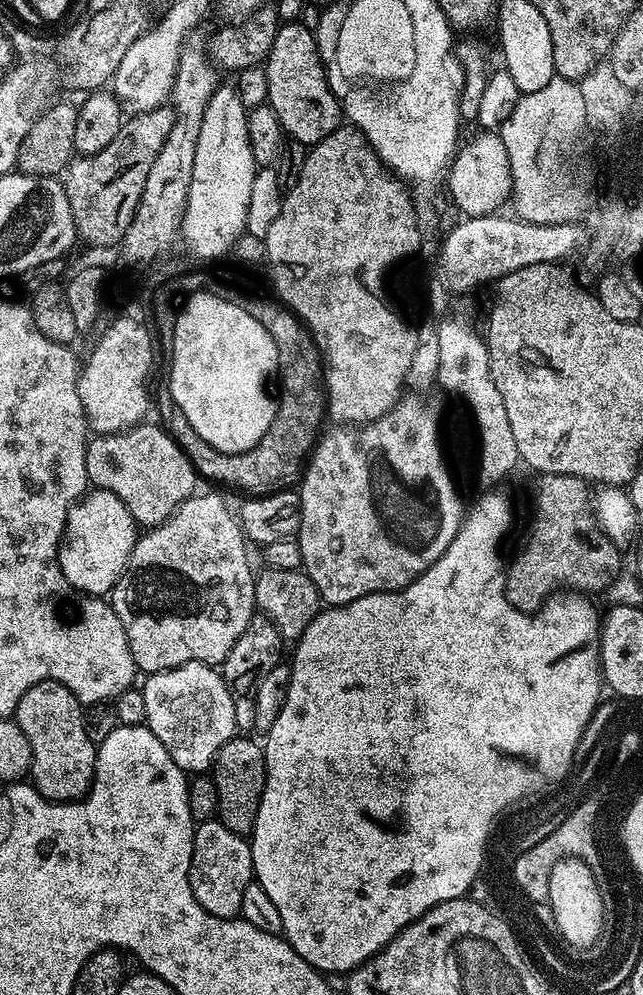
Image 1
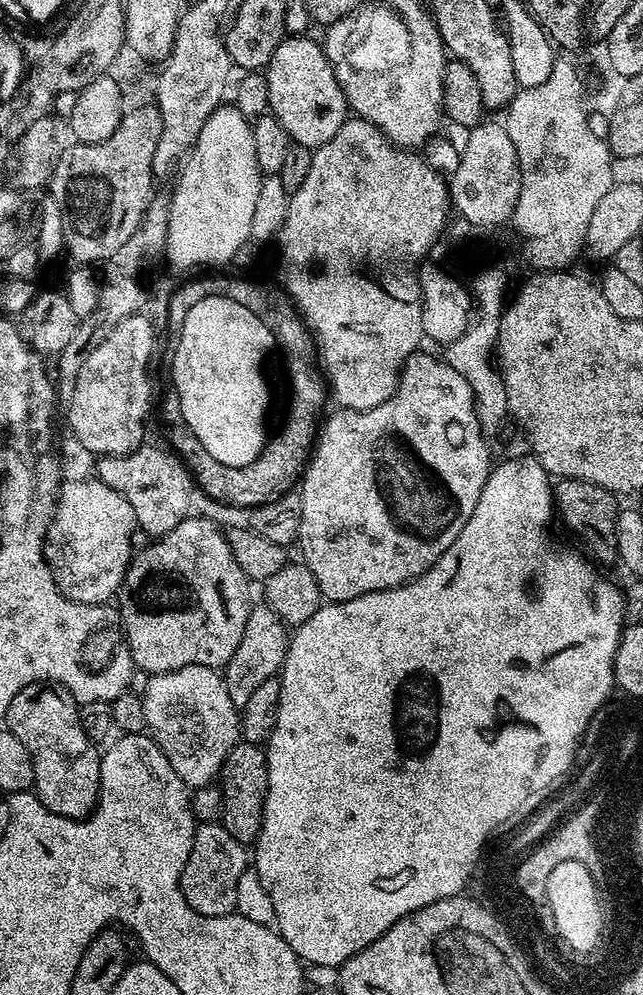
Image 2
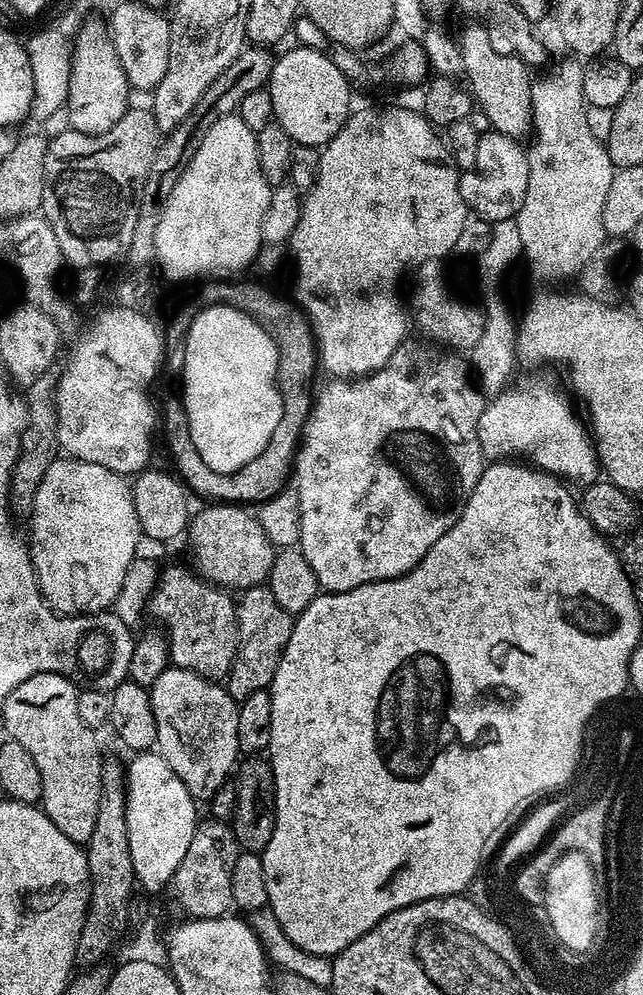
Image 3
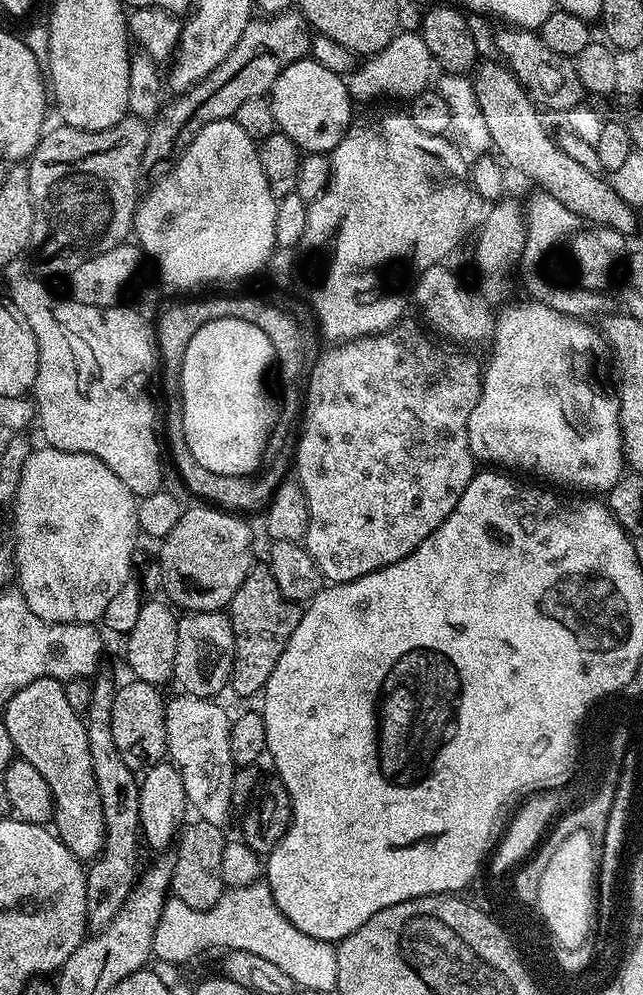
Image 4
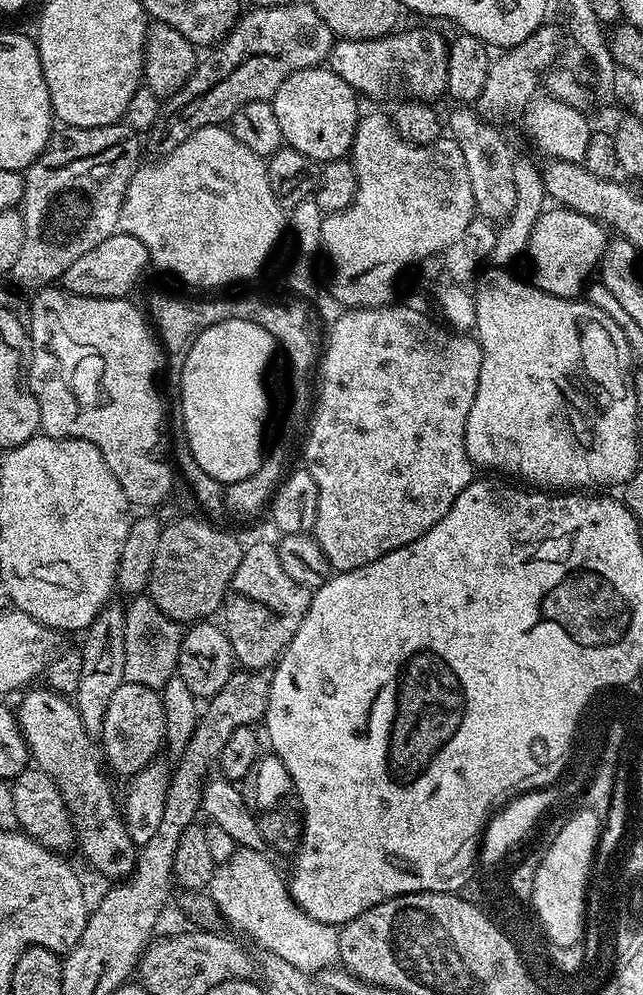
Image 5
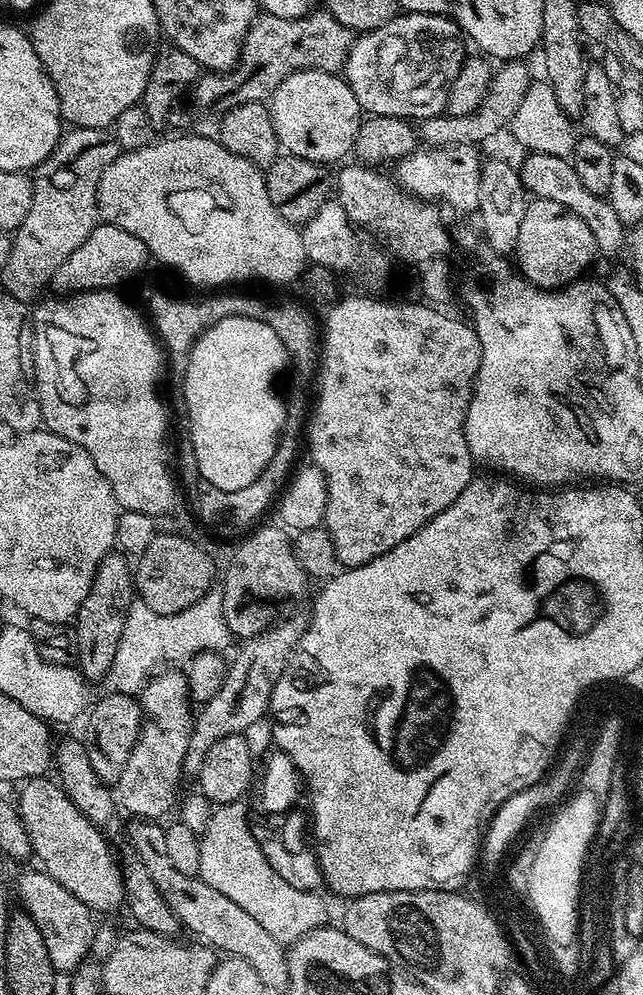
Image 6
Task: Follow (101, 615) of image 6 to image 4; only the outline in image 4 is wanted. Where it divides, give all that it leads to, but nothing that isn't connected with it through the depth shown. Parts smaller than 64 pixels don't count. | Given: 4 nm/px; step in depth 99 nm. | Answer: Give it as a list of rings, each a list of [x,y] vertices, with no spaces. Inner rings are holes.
[[[97,675],[88,699],[88,710],[82,716],[86,742],[90,742],[90,766],[94,766],[94,782],[98,782],[98,798],[102,798],[104,823],[104,841],[100,853],[87,865],[84,878],[87,927],[93,933],[98,933],[108,926],[114,920],[114,914],[122,910],[126,898],[136,885],[138,869],[141,867],[140,780],[134,769],[126,766],[118,746],[114,743],[114,729],[110,726],[110,718],[114,714],[116,689],[117,685],[112,684],[110,677]]]

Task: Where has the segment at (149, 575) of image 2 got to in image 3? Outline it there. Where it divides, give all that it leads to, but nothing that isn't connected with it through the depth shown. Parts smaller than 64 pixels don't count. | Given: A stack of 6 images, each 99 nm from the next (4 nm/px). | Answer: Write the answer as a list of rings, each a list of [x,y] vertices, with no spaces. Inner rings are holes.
[[[172,564],[163,569],[148,600],[147,615],[164,623],[171,663],[220,682],[232,671],[236,657],[236,600],[225,589],[197,574],[191,567]]]

